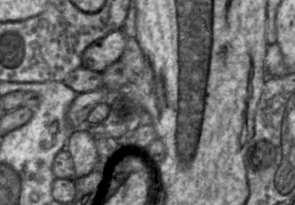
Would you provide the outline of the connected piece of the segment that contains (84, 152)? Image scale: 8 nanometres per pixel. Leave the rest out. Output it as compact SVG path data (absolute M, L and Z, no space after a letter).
M85 127L76 129L69 137L66 149L73 159L76 178L88 175L100 161L95 141Z

